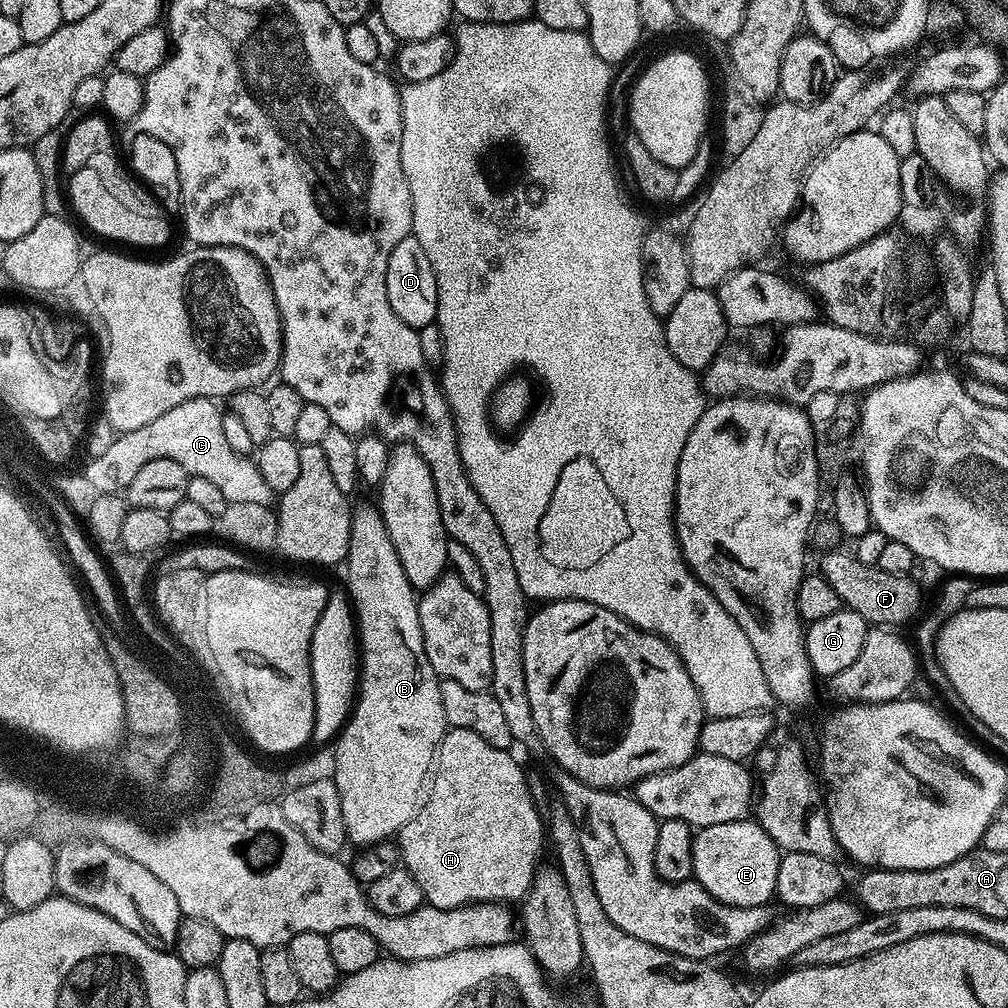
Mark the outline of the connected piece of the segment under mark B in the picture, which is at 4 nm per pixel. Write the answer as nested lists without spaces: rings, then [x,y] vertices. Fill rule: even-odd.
[[[357,507],[353,511],[347,568],[346,592],[358,625],[362,667],[358,672],[358,699],[334,744],[337,752],[334,779],[342,802],[342,822],[348,835],[347,843],[375,846],[391,841],[400,833],[402,826],[414,818],[421,799],[420,787],[423,784],[425,787],[433,771],[436,749],[444,737],[446,721],[440,693],[441,677],[437,676],[434,666],[430,666],[430,658],[426,658],[418,614],[418,592],[406,578],[402,562],[398,562],[398,550],[394,550],[394,542],[390,542],[390,534],[384,519],[380,517],[379,507]]]

